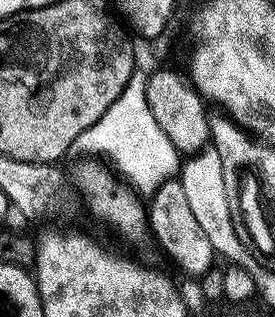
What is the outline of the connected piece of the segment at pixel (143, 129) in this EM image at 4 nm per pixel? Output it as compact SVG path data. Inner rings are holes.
M137 75L130 79L126 91L122 91L122 99L102 115L102 119L86 135L78 139L76 149L84 153L105 153L113 157L117 165L128 175L131 184L137 190L153 190L167 181L173 180L181 172L182 154L176 150L174 143L158 127L158 119L154 119L154 111L150 111L148 102L148 77Z

